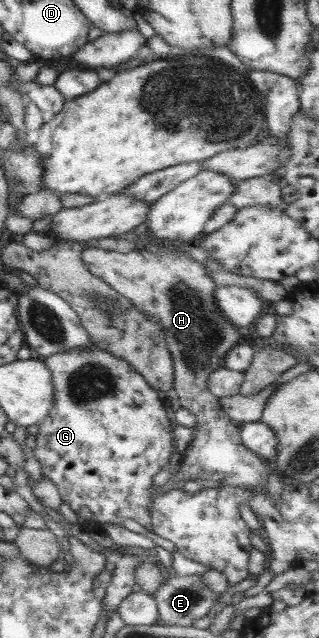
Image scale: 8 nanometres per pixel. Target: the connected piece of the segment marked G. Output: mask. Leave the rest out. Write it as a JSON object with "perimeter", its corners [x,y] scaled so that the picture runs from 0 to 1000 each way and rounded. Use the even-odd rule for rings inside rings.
{"perimeter":[[[298,542],[276,549],[185,552],[141,561],[138,567],[166,585],[172,619],[169,636],[116,665],[122,679],[110,683],[103,704],[135,745],[172,757],[194,787],[216,790],[241,806],[241,815],[266,832],[329,832],[323,821],[386,821],[395,812],[414,812],[470,831],[473,774],[486,771],[480,749],[530,729],[552,705],[536,658],[492,611],[392,564]]]}

